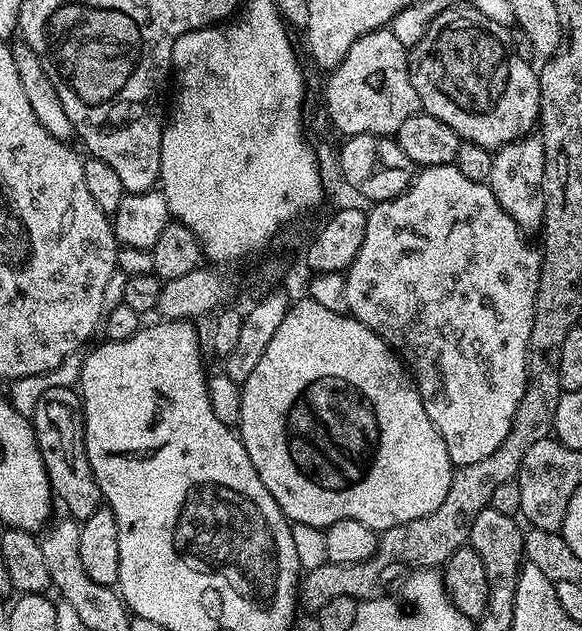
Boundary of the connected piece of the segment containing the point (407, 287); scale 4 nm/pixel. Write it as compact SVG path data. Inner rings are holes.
M451 163L420 168L406 191L381 203L373 203L370 208L367 211L367 233L363 233L363 245L359 245L355 261L348 271L344 272L345 311L363 325L370 327L384 343L393 348L405 364L421 395L423 409L427 409L427 417L431 417L431 425L435 425L439 437L443 437L443 445L447 445L447 457L452 461L454 468L475 465L475 461L491 457L491 453L495 453L495 449L503 445L503 437L507 437L511 429L515 409L519 409L519 401L523 401L527 383L527 349L535 317L535 301L541 272L540 250L525 240L528 238L521 228L515 225L515 221L511 221L509 214L495 201L495 193L491 193L488 182L476 183L471 181L471 177L463 177L463 173L459 173L459 169Z

